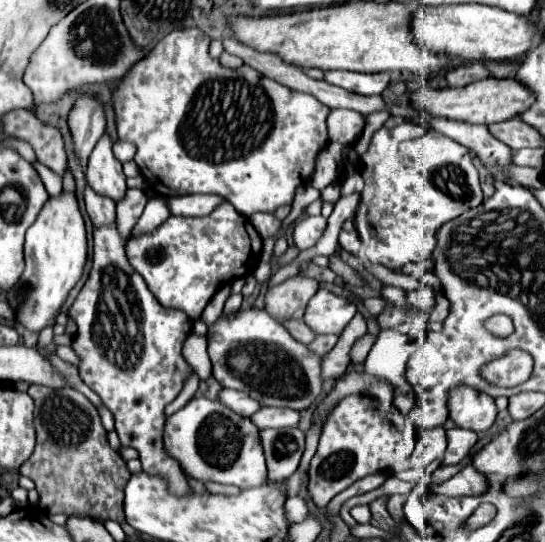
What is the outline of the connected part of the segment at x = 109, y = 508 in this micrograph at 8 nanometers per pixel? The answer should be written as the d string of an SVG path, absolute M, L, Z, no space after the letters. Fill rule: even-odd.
M31 385L29 395L35 401L33 423L37 445L19 471L35 481L41 497L39 507L47 513L63 513L67 517L83 515L99 519L99 523L107 519L123 523L123 489L131 473L121 455L109 445L107 431L93 403L83 393L69 387L51 389Z

